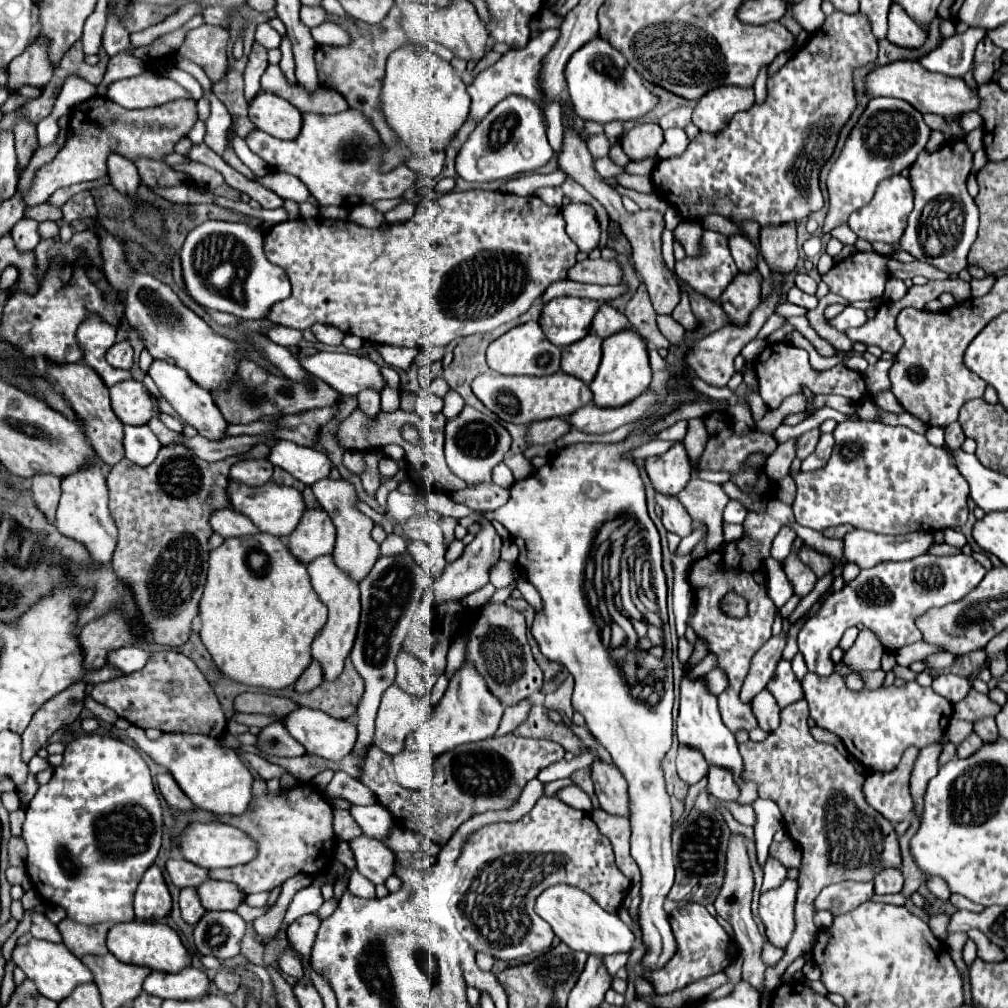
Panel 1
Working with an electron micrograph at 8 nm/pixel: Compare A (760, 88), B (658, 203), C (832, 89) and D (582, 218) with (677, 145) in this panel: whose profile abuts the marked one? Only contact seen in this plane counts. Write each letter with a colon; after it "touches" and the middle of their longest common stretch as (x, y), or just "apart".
A: apart
B: apart
C: touches (677, 154)
D: apart

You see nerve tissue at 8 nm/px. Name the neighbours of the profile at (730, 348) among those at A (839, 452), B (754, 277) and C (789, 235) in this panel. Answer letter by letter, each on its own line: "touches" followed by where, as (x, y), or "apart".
A: apart
B: touches (748, 315)
C: touches (778, 271)

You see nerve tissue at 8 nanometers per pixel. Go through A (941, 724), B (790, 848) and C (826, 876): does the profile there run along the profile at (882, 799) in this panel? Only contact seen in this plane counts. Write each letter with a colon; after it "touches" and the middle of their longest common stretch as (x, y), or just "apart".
A: touches (898, 763)
B: apart
C: touches (871, 806)

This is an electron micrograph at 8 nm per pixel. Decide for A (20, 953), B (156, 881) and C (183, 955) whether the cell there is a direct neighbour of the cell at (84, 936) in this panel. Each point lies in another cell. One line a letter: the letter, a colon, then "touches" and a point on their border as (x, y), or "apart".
A: touches (70, 950)
B: apart
C: touches (105, 939)

